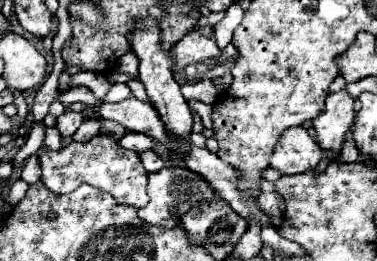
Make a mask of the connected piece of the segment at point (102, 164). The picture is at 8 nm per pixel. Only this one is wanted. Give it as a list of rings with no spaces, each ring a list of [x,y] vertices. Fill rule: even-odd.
[[[98,135],[86,143],[70,143],[68,147],[58,149],[58,151],[40,147],[38,159],[40,159],[40,169],[42,169],[40,181],[52,193],[70,193],[78,185],[88,183],[92,187],[108,191],[116,199],[116,203],[132,205],[136,209],[140,209],[148,203],[148,195],[146,195],[148,171],[144,171],[138,153],[112,143],[108,137]]]

